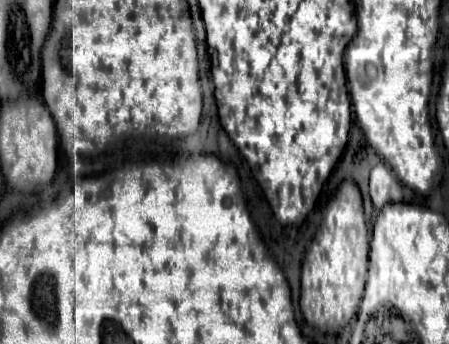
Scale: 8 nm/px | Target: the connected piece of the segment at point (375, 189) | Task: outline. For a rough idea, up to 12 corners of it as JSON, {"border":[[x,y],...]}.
{"border":[[385,163],[371,169],[375,209],[403,199],[401,183]]}

